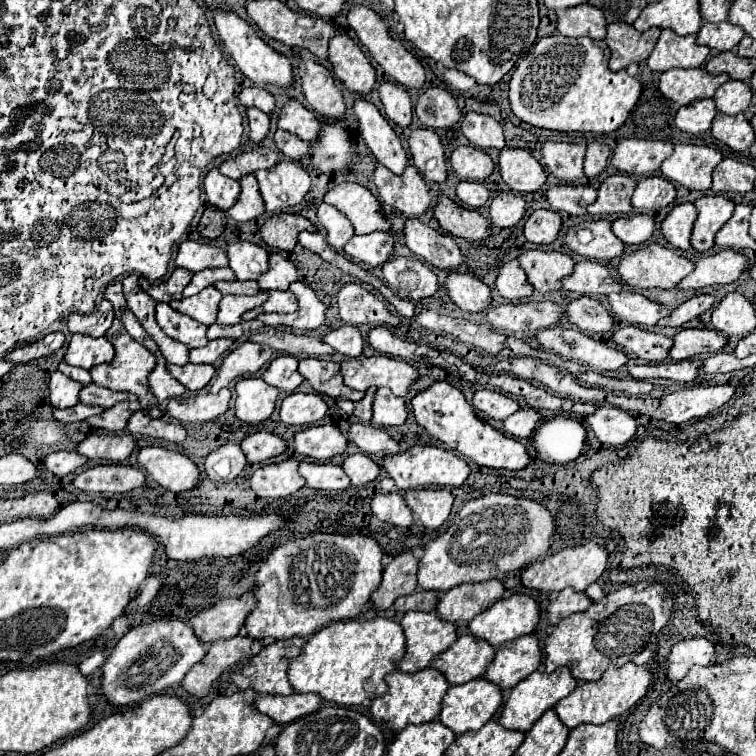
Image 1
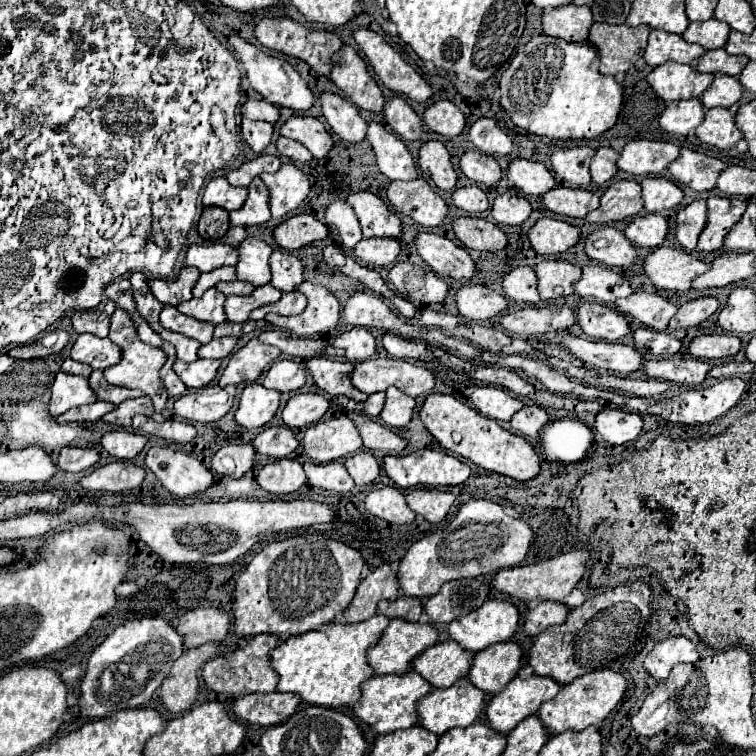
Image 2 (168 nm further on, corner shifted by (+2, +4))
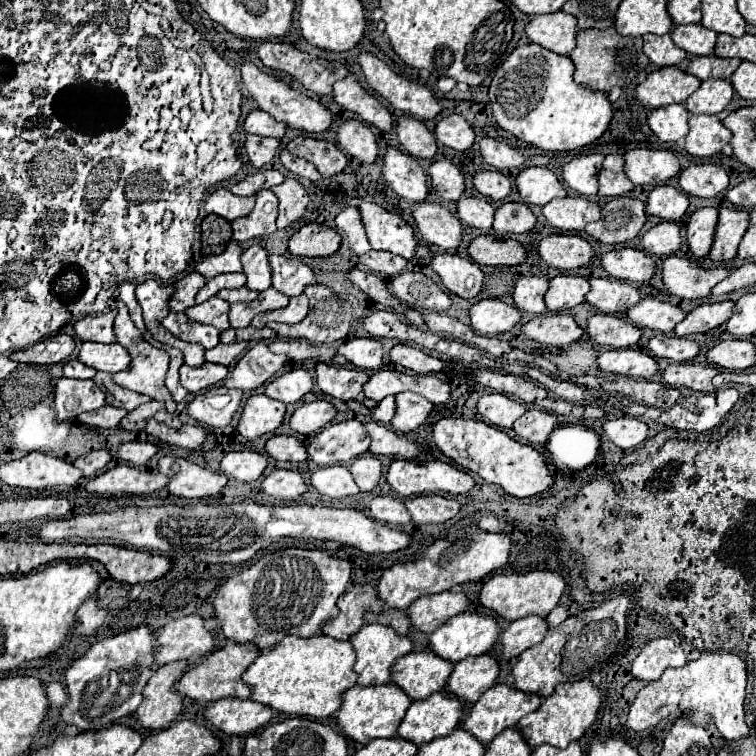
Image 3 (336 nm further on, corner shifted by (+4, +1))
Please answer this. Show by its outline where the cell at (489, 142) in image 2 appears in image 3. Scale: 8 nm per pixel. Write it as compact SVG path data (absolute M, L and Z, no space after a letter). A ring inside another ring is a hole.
M483 137L481 143L479 143L479 153L481 157L485 159L487 165L491 165L493 169L497 171L513 171L513 169L521 169L525 159L523 155L509 147L507 143L501 143L501 141L495 141L491 137Z

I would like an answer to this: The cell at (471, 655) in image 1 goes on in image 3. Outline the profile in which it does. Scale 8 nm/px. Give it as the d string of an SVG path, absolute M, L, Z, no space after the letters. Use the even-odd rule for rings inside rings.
M407 653L391 667L391 683L401 687L411 699L427 699L445 687L453 663L433 653Z

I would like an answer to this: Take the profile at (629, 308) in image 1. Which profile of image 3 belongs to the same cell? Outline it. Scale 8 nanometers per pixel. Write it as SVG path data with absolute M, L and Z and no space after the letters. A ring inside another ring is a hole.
M645 297L627 311L627 319L639 329L655 329L669 335L673 333L675 325L685 319L685 311L681 311L677 305Z

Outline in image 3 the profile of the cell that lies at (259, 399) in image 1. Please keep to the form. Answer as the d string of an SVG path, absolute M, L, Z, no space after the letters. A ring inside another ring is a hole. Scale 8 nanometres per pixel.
M253 395L249 397L241 421L239 421L239 433L255 441L261 435L273 433L285 419L285 403L269 399L267 395Z

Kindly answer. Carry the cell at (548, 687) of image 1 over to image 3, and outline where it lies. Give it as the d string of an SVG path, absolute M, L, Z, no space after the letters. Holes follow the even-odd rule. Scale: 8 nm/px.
M497 683L497 685L493 685L491 689L487 689L487 693L483 693L483 695L479 697L479 701L471 707L469 715L467 715L465 721L463 721L463 727L465 727L477 741L481 741L483 745L487 745L487 743L491 743L503 729L515 727L521 717L525 717L527 713L533 713L539 705L541 705L541 697L531 695L531 693L523 693L523 691L517 691L515 687L507 687L507 685Z

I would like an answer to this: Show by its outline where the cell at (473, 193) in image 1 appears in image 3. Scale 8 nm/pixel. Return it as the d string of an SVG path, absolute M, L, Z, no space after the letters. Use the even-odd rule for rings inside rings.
M461 197L457 201L457 217L469 227L477 227L489 233L493 225L493 215L495 207L485 197Z

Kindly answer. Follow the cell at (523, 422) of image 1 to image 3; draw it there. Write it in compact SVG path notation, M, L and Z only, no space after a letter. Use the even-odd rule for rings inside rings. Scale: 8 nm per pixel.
M529 409L525 411L525 415L521 415L515 425L513 425L513 433L519 439L525 439L533 445L541 445L549 439L551 431L559 425L557 417L547 413L547 411L539 411L539 409Z

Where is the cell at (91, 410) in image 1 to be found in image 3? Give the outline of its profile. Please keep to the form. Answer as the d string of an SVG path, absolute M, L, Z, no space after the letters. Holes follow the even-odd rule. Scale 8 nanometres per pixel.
M105 405L101 407L99 411L91 411L91 413L83 413L79 415L77 419L81 423L87 423L87 425L93 425L93 427L101 427L101 429L111 429L111 427L119 427L121 419L125 417L127 413L123 409L115 409L111 405Z

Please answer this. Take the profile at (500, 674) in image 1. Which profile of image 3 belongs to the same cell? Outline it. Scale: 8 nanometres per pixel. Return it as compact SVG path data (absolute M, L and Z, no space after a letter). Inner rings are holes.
M491 655L465 659L461 663L455 663L447 679L445 691L451 691L465 701L477 701L481 693L493 687L497 675L499 675L499 663Z

